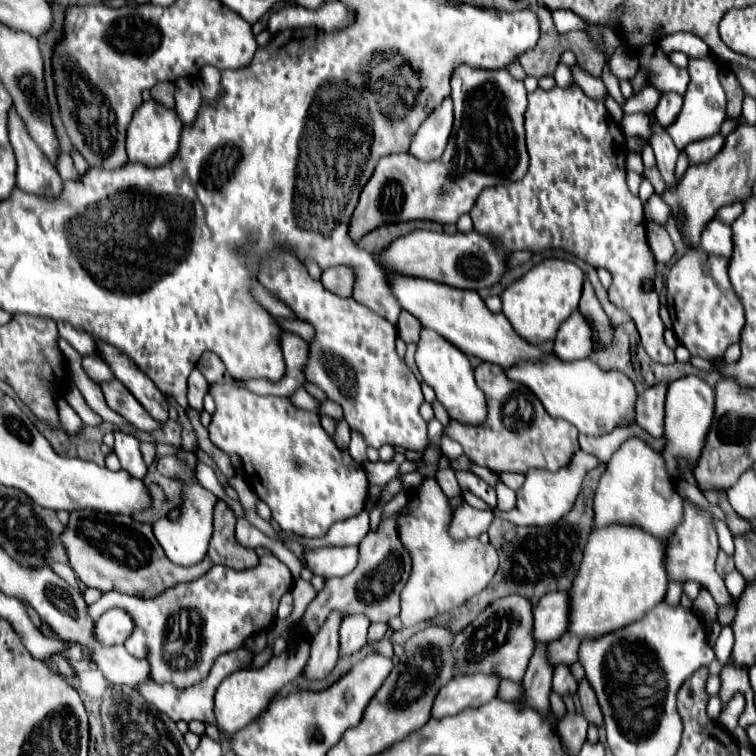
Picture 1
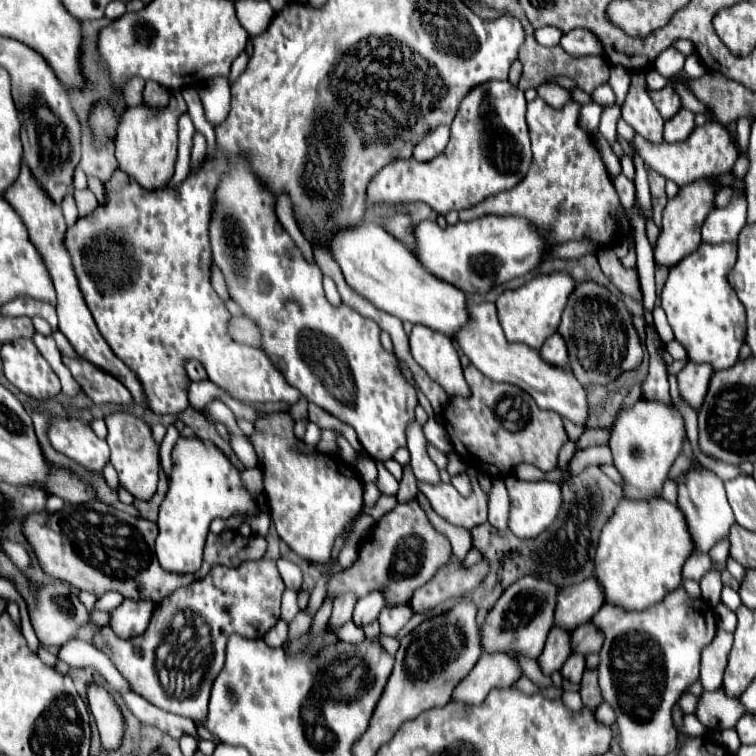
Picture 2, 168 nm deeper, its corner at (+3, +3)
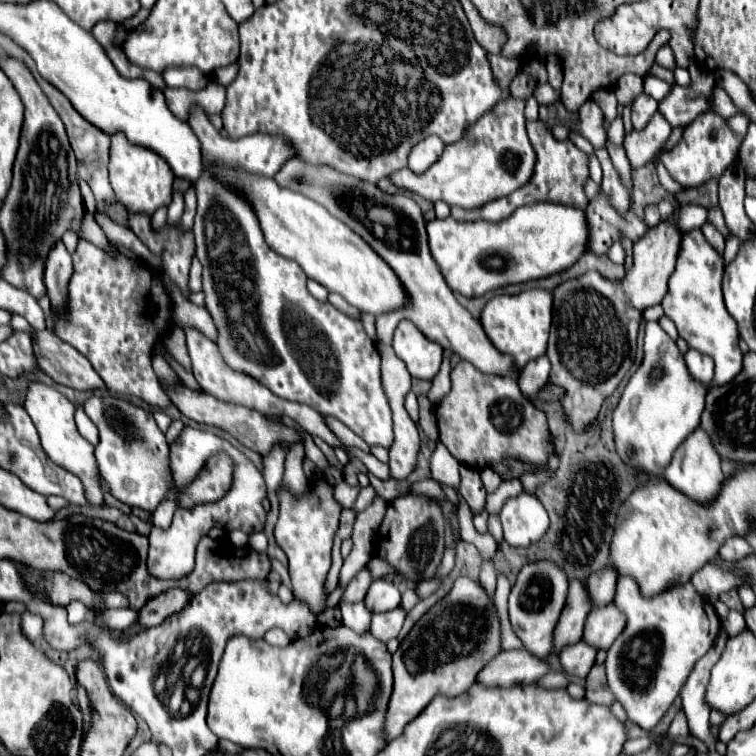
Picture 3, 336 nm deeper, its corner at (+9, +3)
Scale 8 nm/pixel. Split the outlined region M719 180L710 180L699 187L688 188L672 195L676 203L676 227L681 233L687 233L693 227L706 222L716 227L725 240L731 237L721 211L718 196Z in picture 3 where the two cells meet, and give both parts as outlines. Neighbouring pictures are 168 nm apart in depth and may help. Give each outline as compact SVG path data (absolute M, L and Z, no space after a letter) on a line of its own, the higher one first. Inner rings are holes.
M710 180L699 187L688 188L680 193L672 195L673 201L676 205L699 205L709 211L707 222L716 227L725 240L731 237L730 231L726 226L725 217L721 211L721 206L718 196L718 182L719 180Z
M676 205L676 227L681 233L687 233L693 227L700 227L708 220L709 211L699 205Z

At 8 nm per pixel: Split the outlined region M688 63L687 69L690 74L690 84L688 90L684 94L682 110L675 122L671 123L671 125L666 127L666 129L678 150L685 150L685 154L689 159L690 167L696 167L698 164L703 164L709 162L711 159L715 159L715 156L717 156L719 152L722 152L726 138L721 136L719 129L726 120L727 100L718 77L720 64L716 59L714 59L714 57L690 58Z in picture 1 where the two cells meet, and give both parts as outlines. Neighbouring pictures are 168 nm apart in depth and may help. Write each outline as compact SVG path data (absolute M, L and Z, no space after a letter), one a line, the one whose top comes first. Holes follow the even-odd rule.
M714 57L690 58L688 60L688 72L690 84L684 94L684 104L681 113L675 122L666 127L678 150L684 150L687 145L697 140L708 138L712 134L720 132L720 127L726 120L726 97L720 84L718 71L720 64Z
M720 133L712 134L703 140L697 140L684 148L685 154L689 159L690 167L696 167L698 164L709 162L715 159L715 156L722 152L725 139Z

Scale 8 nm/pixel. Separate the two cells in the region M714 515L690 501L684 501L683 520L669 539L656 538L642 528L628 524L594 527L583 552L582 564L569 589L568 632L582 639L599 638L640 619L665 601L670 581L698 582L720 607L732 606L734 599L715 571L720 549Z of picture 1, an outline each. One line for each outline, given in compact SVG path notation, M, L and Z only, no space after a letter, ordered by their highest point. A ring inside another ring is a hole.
M688 500L684 501L683 520L667 542L665 565L669 582L698 582L713 596L718 608L729 607L732 606L734 599L725 587L724 578L715 571L715 560L717 560L720 542L714 519L712 512L709 512L706 508L692 504Z
M635 525L594 527L577 577L568 591L568 632L582 639L598 639L632 624L656 604L665 601L669 583L665 565L667 542L668 539L656 538Z

